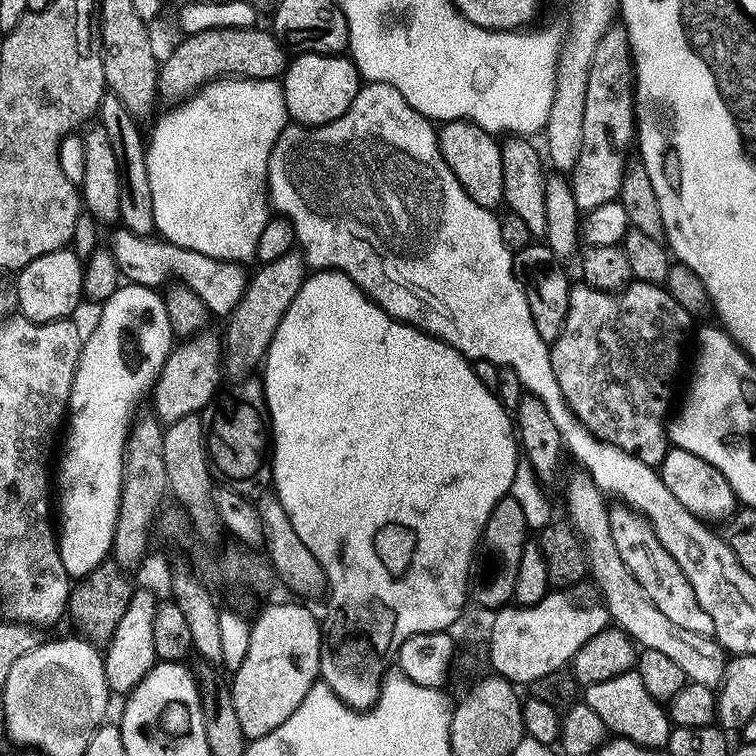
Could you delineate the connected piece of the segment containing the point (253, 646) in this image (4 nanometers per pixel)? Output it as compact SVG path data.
M268 604L251 621L249 630L249 650L245 661L238 666L230 691L234 702L234 711L238 713L238 723L242 726L242 734L254 741L270 734L270 730L278 730L298 706L302 706L302 698L310 694L310 690L318 682L320 674L320 641L322 639L322 624L308 608L300 604Z

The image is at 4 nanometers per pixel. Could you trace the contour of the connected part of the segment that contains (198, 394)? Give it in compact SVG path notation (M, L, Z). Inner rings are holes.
M212 330L198 333L191 339L177 343L168 353L166 362L156 380L156 387L150 393L150 401L156 409L154 415L161 425L173 424L183 416L194 416L213 403L222 381L222 340Z

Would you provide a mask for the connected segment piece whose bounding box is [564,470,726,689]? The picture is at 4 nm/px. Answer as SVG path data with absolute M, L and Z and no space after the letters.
M576 470L569 478L564 488L564 500L568 503L567 519L584 542L591 583L604 599L611 623L621 628L641 649L653 648L658 654L666 654L666 658L677 664L678 670L682 670L691 683L715 689L724 678L724 647L712 636L694 634L691 630L682 630L682 626L674 626L674 622L654 606L638 578L630 574L630 566L622 562L622 554L618 554L618 546L614 546L614 534L610 534L606 497L587 472Z

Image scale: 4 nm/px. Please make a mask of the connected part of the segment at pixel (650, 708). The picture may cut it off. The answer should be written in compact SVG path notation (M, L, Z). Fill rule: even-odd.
M635 671L623 672L622 675L610 678L606 682L589 684L583 692L583 703L588 704L590 710L598 714L598 718L602 718L613 737L629 740L647 748L667 749L674 725L668 719L665 705L652 697L650 690L646 690L642 678L636 675Z

